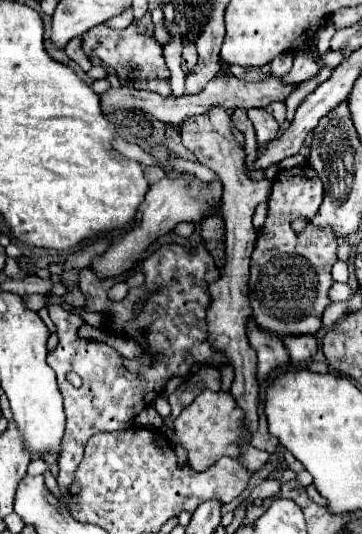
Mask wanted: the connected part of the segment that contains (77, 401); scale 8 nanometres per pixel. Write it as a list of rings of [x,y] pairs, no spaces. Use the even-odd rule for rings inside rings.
[[[199,242],[195,252],[187,252],[181,244],[163,244],[151,256],[139,260],[135,270],[145,274],[145,284],[141,288],[131,288],[129,294],[121,302],[111,302],[107,298],[107,290],[115,282],[123,282],[133,270],[115,276],[115,278],[97,278],[89,270],[89,290],[85,292],[85,310],[101,312],[105,316],[105,330],[115,336],[135,338],[143,352],[141,358],[125,358],[113,346],[101,340],[81,340],[77,330],[85,324],[81,314],[71,314],[63,310],[59,304],[49,304],[49,318],[57,326],[59,346],[49,352],[47,364],[57,374],[57,384],[63,394],[67,428],[63,438],[63,452],[59,458],[59,506],[67,506],[71,498],[69,484],[73,482],[73,472],[83,458],[85,442],[93,432],[101,430],[123,430],[131,426],[131,420],[159,398],[167,386],[167,382],[175,376],[183,378],[191,372],[193,364],[221,364],[219,356],[215,356],[213,348],[207,342],[205,330],[205,312],[209,308],[207,282],[213,276],[219,276],[219,268],[205,242]],[[135,306],[141,306],[135,312]],[[67,372],[77,372],[83,380],[81,388],[71,386],[65,380]]]

